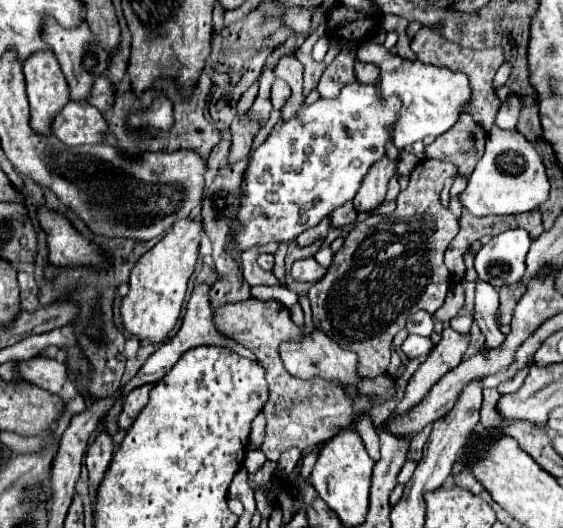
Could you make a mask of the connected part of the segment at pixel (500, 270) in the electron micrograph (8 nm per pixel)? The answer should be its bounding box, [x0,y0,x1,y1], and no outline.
[475,228,531,288]

